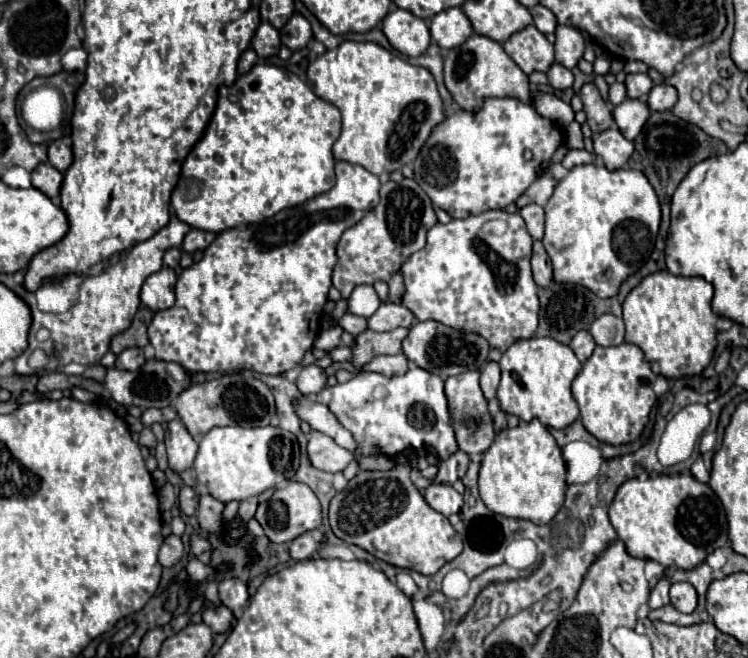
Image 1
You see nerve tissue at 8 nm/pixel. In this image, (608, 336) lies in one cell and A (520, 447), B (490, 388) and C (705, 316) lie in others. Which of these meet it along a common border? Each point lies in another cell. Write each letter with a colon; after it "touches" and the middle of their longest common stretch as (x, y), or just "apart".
A: apart
B: apart
C: touches (625, 327)

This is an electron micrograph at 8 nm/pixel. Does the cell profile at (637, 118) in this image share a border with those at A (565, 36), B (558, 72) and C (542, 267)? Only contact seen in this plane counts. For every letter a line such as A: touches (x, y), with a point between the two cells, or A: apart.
A: apart
B: apart
C: apart

